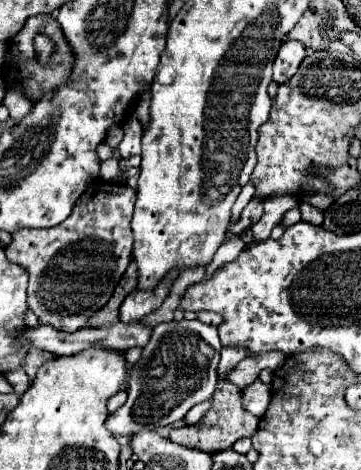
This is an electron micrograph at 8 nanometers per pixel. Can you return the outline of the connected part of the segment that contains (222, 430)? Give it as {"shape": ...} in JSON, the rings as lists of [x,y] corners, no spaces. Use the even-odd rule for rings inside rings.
{"shape":[[[220,380],[220,384],[216,384],[216,392],[212,396],[212,408],[200,418],[200,422],[196,426],[174,428],[170,432],[170,440],[174,444],[186,446],[186,448],[200,448],[202,452],[214,454],[214,452],[232,448],[232,444],[244,436],[248,436],[248,438],[254,436],[256,430],[258,430],[258,418],[242,408],[240,388],[228,380]]]}

